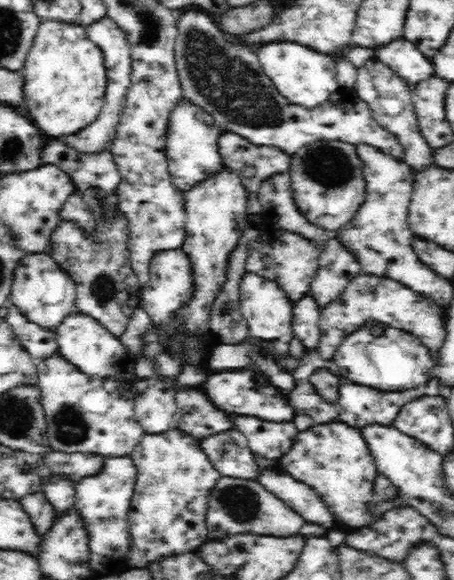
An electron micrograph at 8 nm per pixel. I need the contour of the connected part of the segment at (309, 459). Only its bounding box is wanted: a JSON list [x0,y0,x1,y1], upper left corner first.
[277,421,378,530]

